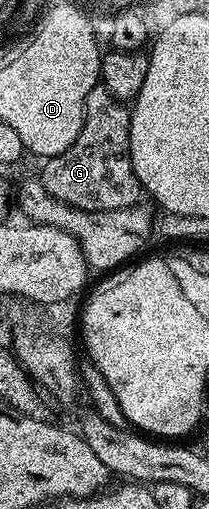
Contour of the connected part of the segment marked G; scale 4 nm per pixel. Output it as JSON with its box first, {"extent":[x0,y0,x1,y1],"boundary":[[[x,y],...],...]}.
{"extent":[40,83,144,213],"boundary":[[[101,83],[88,91],[84,123],[76,143],[60,155],[45,158],[43,165],[40,180],[48,195],[89,213],[137,205],[144,193],[130,158],[130,109]]]}

